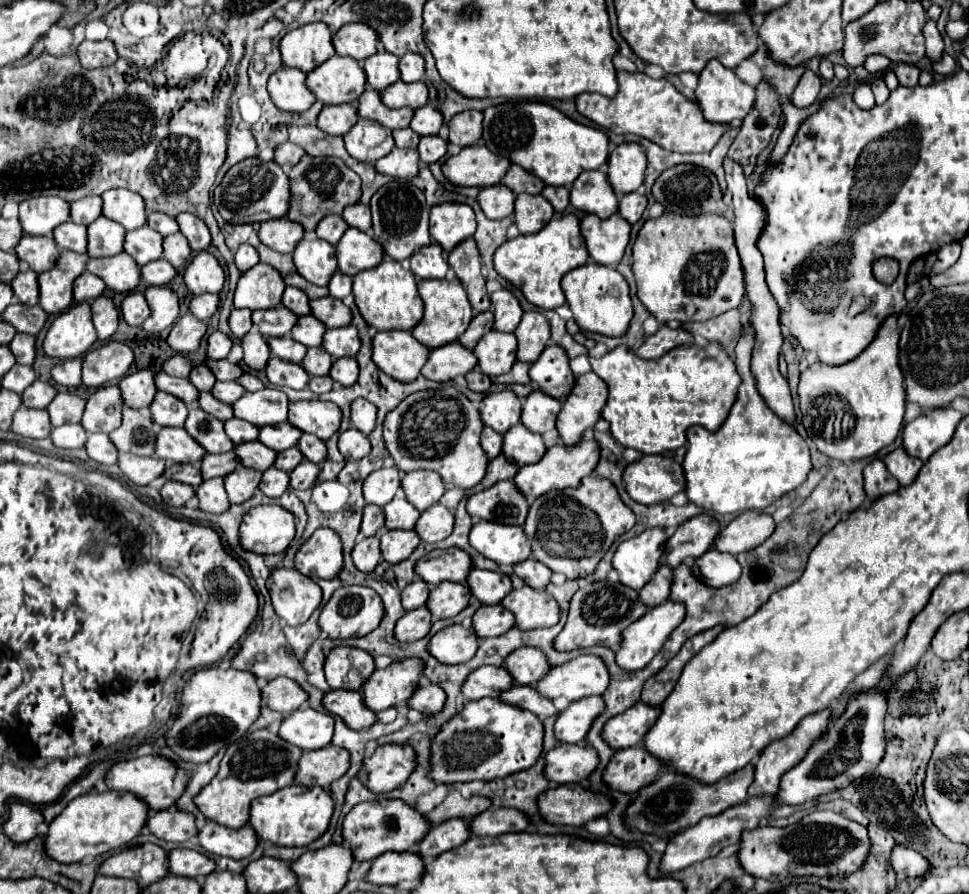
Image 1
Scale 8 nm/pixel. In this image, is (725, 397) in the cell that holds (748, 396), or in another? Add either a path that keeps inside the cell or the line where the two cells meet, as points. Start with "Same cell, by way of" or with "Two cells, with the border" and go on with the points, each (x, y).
Two cells, with the border (697, 425), (704, 426), (711, 432), (717, 431), (727, 419), (733, 404), (737, 401), (742, 376), (738, 371), (734, 358)

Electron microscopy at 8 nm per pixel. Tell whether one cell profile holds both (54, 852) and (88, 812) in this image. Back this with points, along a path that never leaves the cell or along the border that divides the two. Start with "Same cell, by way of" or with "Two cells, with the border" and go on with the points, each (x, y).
Same cell, by way of (85, 823)

